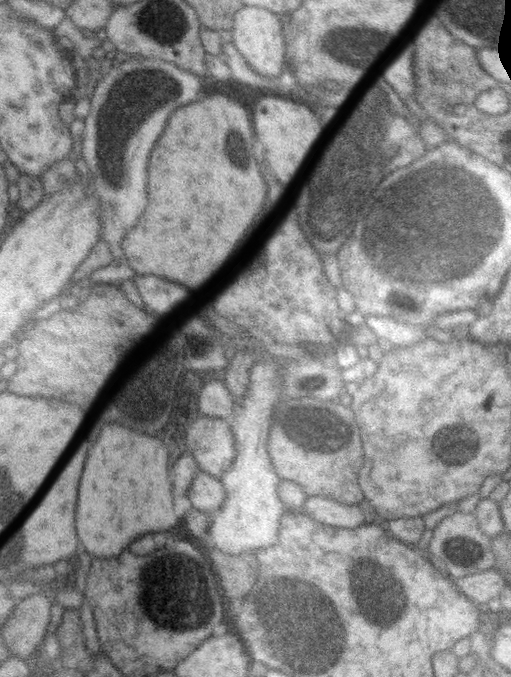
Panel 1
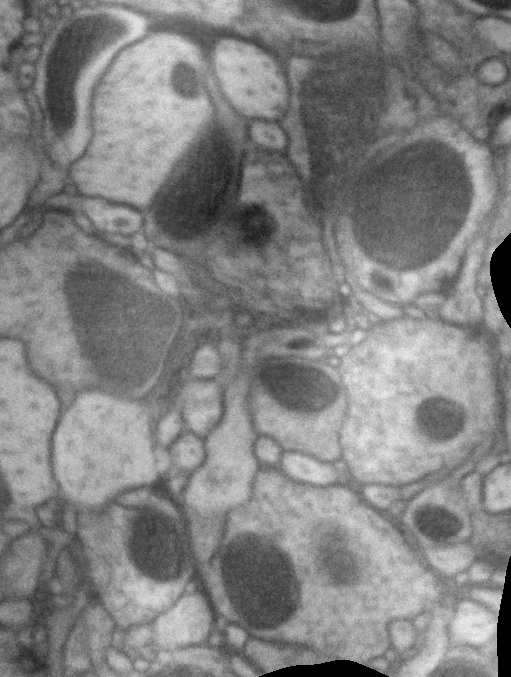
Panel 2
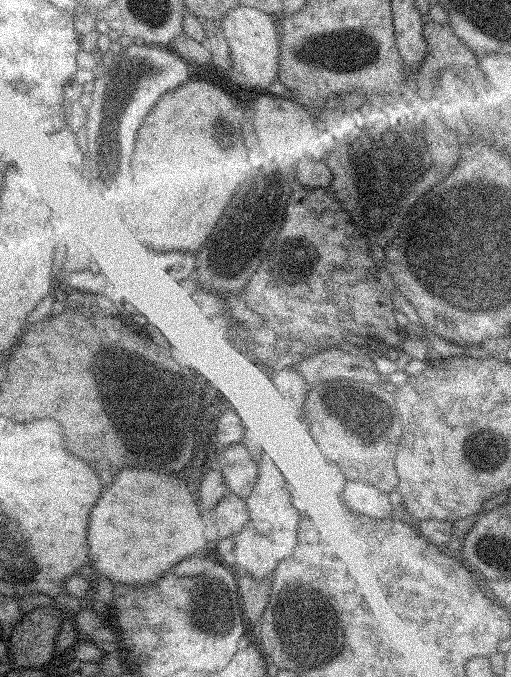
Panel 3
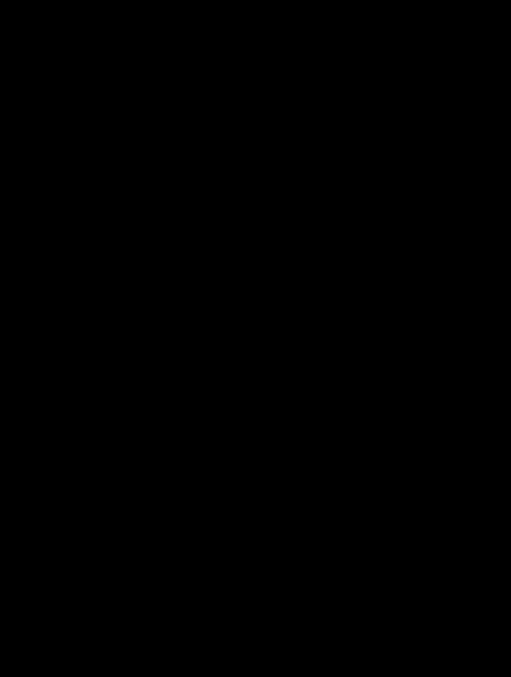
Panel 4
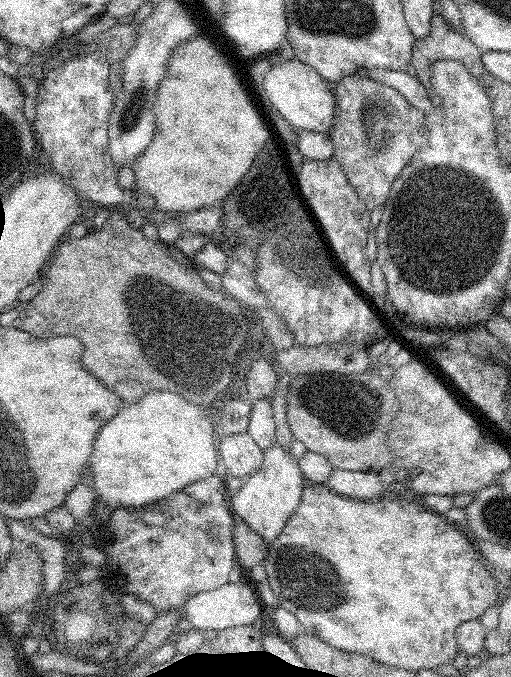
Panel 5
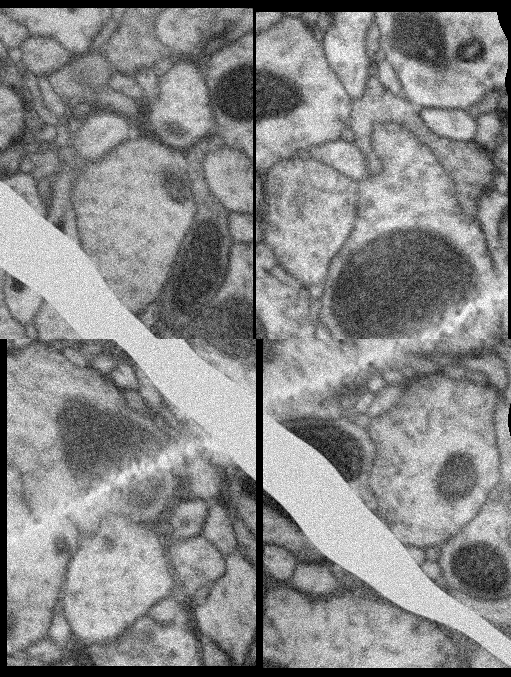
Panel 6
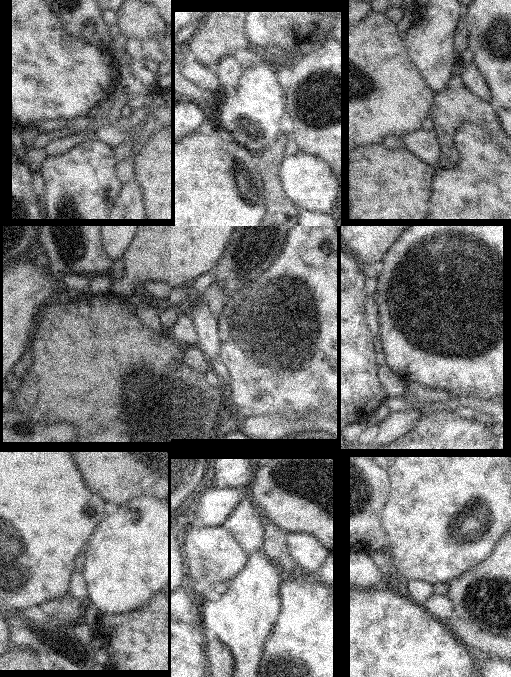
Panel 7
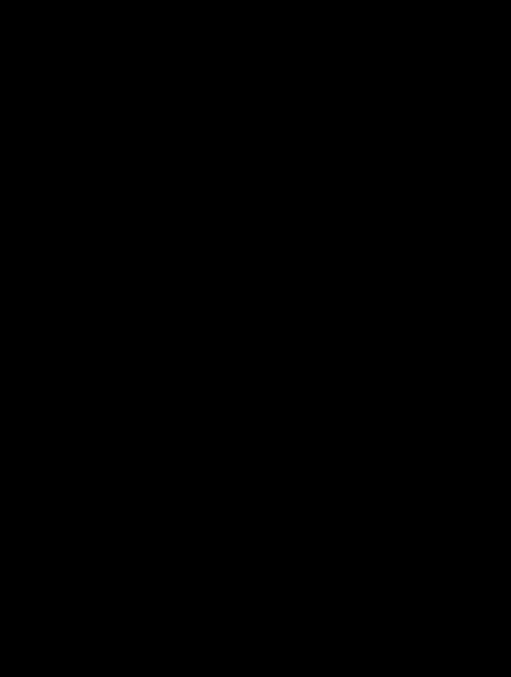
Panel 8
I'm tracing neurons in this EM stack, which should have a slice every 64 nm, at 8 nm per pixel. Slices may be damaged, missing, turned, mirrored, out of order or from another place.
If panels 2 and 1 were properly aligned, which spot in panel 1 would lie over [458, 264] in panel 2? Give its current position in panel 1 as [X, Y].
[497, 281]

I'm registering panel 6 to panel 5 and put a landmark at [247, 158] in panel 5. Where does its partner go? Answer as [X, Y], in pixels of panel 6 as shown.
[166, 264]

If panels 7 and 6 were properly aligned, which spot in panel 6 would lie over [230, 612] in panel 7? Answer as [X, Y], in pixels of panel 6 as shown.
[217, 618]

